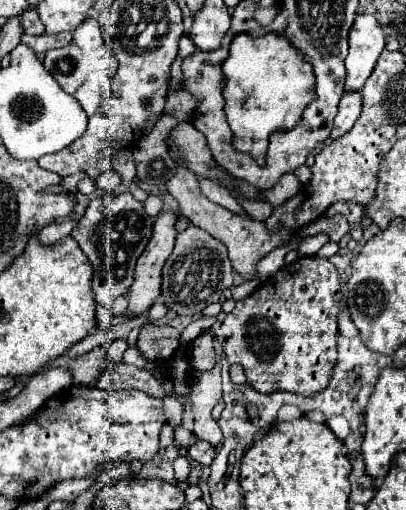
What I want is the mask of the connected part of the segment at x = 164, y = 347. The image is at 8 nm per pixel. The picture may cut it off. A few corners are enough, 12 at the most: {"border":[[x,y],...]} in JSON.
{"border":[[143,325],[139,353],[149,361],[171,359],[181,345],[171,325]]}

